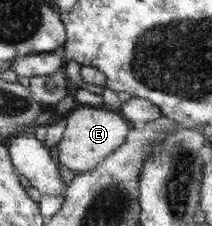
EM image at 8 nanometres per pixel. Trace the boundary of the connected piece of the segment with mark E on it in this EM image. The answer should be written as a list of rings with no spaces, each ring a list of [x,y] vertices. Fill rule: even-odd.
[[[82,105],[67,115],[67,128],[63,140],[58,144],[60,165],[76,173],[95,170],[119,147],[127,142],[133,124],[121,113],[101,107]]]

